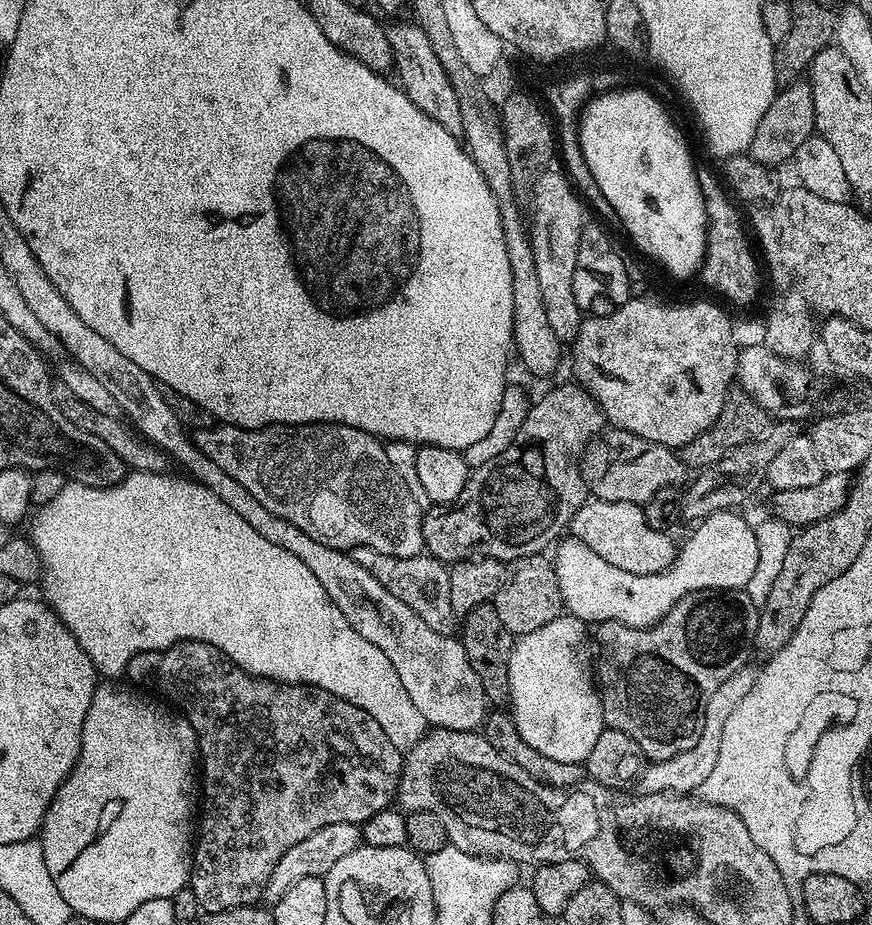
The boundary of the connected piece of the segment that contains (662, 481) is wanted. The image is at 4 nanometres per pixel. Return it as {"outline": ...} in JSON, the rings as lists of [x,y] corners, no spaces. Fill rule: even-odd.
{"outline":[[[620,432],[620,449],[612,456],[604,477],[594,484],[594,496],[606,502],[630,502],[644,505],[658,490],[676,488],[689,483],[690,469],[680,461],[679,455],[664,444],[650,442],[629,432]]]}

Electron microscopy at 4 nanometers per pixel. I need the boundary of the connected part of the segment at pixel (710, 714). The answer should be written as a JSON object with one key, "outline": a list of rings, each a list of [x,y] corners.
{"outline":[[[745,666],[739,668],[732,674],[722,686],[718,686],[718,689],[714,690],[706,704],[706,710],[701,720],[698,742],[696,742],[690,750],[684,750],[681,754],[674,755],[673,758],[649,763],[641,771],[636,784],[636,787],[638,786],[641,791],[640,794],[644,796],[650,793],[690,794],[697,791],[702,782],[704,782],[706,778],[710,776],[711,771],[714,770],[726,719],[730,718],[730,714],[738,708],[738,703],[742,702],[742,700],[750,694],[754,682],[758,679],[759,671],[755,667],[752,669],[752,666]]]}

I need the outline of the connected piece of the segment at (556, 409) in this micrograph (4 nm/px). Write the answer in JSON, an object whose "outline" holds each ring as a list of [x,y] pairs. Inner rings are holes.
{"outline":[[[571,383],[550,389],[537,404],[535,401],[529,407],[526,422],[522,422],[511,446],[502,450],[498,458],[490,458],[490,462],[475,469],[454,503],[432,506],[423,513],[422,534],[427,555],[449,566],[473,558],[515,562],[543,553],[540,551],[548,543],[551,545],[565,535],[574,514],[590,496],[590,484],[580,473],[580,455],[587,450],[588,443],[606,428],[599,402],[579,383]]]}

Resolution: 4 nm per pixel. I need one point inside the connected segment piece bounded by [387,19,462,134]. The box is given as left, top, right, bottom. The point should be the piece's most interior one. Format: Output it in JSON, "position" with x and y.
{"position":[421,76]}

